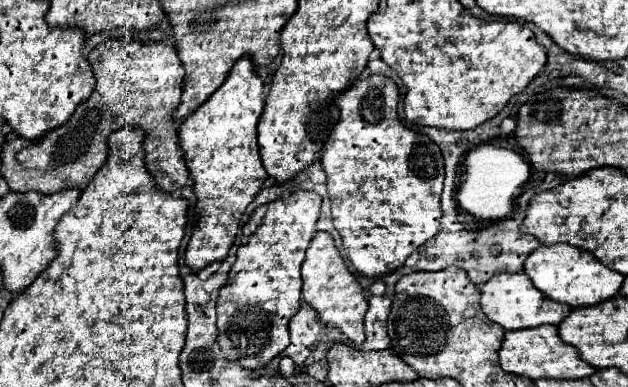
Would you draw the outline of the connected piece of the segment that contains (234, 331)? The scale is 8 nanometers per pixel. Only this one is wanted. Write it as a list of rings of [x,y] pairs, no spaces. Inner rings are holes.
[[[295,192],[287,200],[259,206],[247,224],[259,224],[247,244],[239,246],[229,280],[217,298],[217,342],[229,362],[259,370],[289,346],[289,320],[301,308],[301,264],[313,240],[321,198],[315,192]]]

